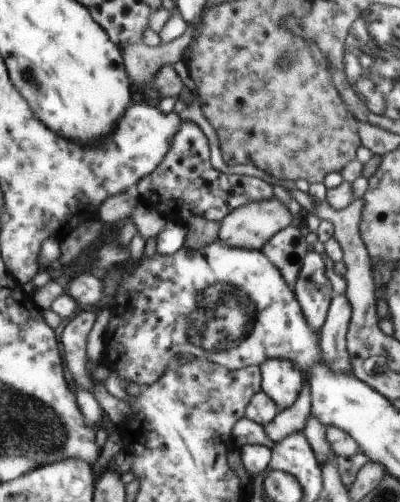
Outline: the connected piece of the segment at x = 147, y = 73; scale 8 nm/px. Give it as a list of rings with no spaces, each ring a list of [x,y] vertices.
[[[186,24],[185,32],[178,36],[177,40],[160,43],[156,47],[150,47],[143,43],[127,44],[121,48],[124,52],[125,72],[134,84],[149,84],[155,76],[155,72],[163,66],[182,60],[184,51],[192,39],[194,30],[191,24]]]

